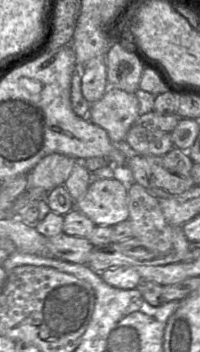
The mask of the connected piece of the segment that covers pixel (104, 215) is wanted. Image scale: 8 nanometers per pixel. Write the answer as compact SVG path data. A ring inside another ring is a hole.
M126 177L103 178L91 182L76 207L97 226L114 227L129 218Z

